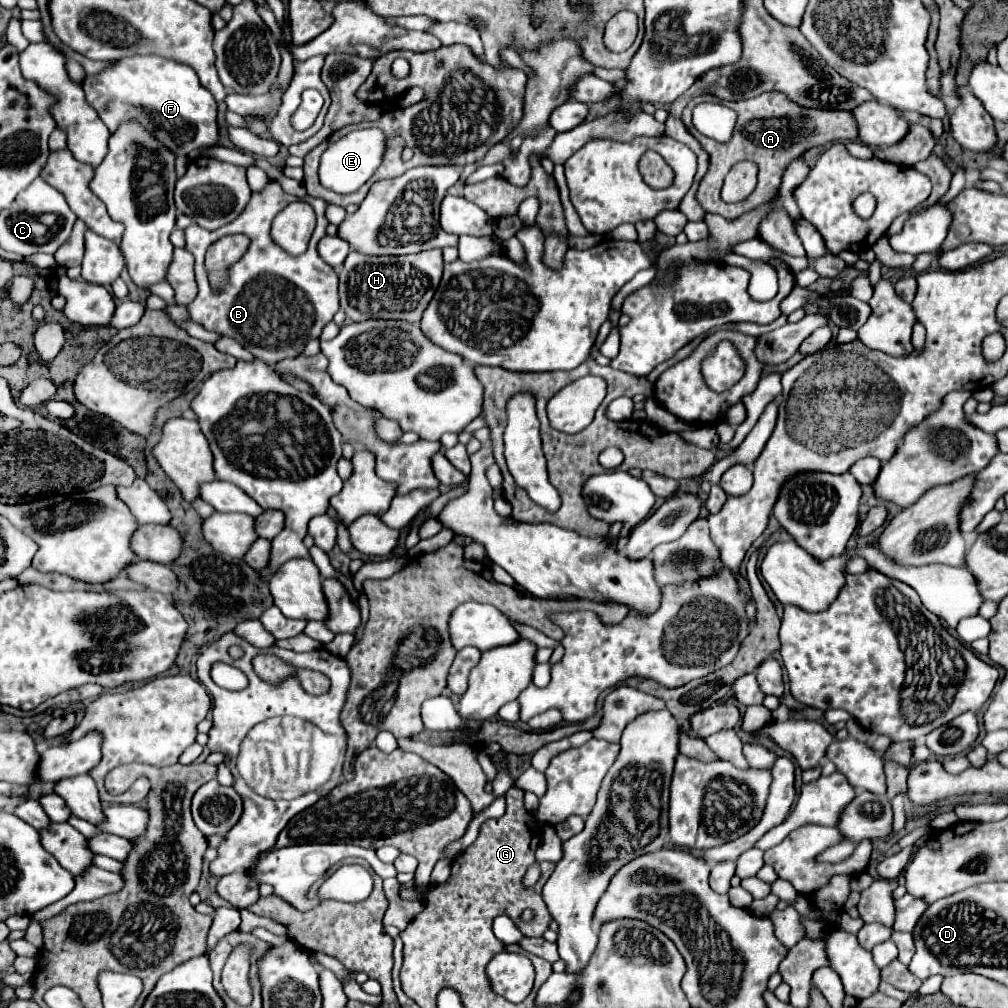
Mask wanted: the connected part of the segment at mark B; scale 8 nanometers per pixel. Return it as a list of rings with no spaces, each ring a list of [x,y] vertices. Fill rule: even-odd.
[[[269,180],[261,192],[253,192],[247,208],[231,224],[211,232],[197,224],[191,224],[185,230],[187,236],[185,248],[195,256],[195,280],[199,286],[197,298],[187,306],[191,318],[203,324],[211,332],[235,338],[245,350],[249,350],[255,358],[265,360],[269,366],[277,364],[277,360],[281,358],[301,354],[305,344],[311,338],[319,338],[323,326],[339,310],[339,294],[337,294],[339,276],[317,254],[317,242],[325,236],[325,228],[329,224],[325,218],[325,208],[327,202],[323,198],[313,198],[313,196],[297,198],[283,192],[279,182]],[[295,200],[309,202],[317,214],[317,226],[313,230],[309,250],[301,256],[287,254],[283,248],[279,248],[273,242],[269,234],[271,220],[275,218],[275,214],[281,212],[285,204]],[[225,234],[247,234],[251,238],[251,244],[245,256],[235,266],[231,266],[229,284],[223,288],[223,292],[215,294],[207,284],[203,258],[207,242],[213,242],[211,238],[221,238]]]

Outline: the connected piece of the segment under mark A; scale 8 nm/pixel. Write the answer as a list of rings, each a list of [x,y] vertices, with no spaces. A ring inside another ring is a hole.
[[[765,92],[759,94],[757,98],[751,100],[741,100],[741,102],[727,102],[729,108],[733,108],[739,118],[735,124],[735,132],[729,144],[717,144],[715,140],[709,140],[705,136],[701,136],[693,124],[691,124],[691,112],[695,108],[695,104],[699,102],[719,102],[717,96],[713,94],[703,94],[693,98],[687,108],[683,110],[683,124],[685,128],[701,142],[701,146],[709,152],[711,156],[711,164],[709,164],[709,172],[705,174],[705,178],[701,180],[699,192],[697,192],[697,200],[701,202],[705,212],[711,214],[719,214],[727,220],[735,220],[745,212],[751,212],[763,204],[769,204],[777,198],[777,190],[781,186],[781,178],[785,168],[799,156],[803,156],[807,150],[827,144],[827,142],[849,142],[849,140],[857,140],[857,122],[853,112],[847,110],[821,110],[821,108],[803,108],[797,102],[789,100],[783,92]],[[745,124],[747,124],[747,132],[745,132]],[[739,160],[753,160],[759,166],[759,182],[757,188],[741,202],[737,204],[727,204],[721,200],[719,192],[723,186],[723,178],[729,172],[729,168],[739,162]]]

